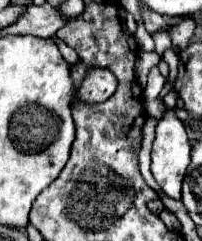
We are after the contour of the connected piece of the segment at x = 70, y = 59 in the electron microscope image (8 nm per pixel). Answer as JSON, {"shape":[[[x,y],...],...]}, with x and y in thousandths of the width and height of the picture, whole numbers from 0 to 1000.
{"shape":[[[277,145],[257,149],[257,162],[282,183],[307,232],[342,266],[361,270],[386,261],[391,237],[366,203],[332,191],[307,166],[282,158]]]}

